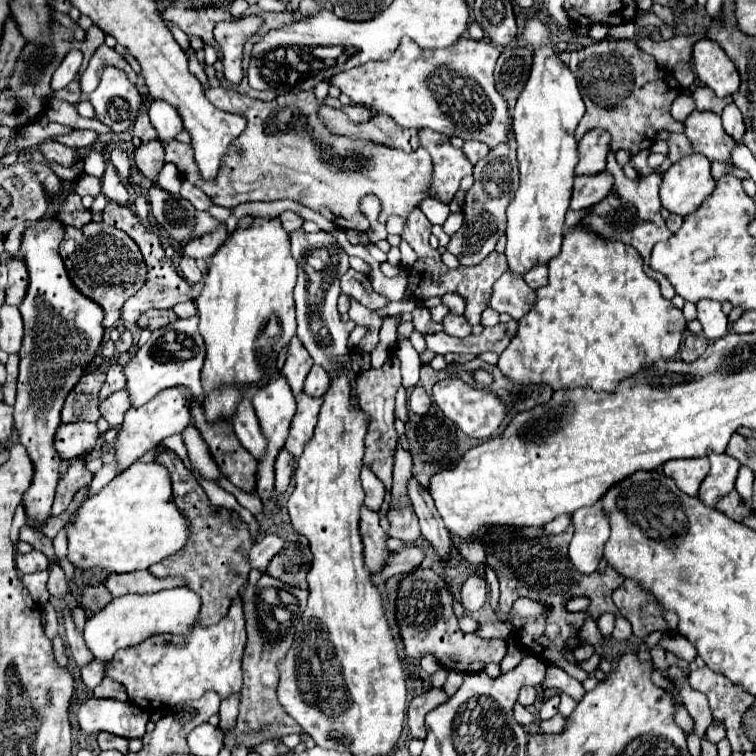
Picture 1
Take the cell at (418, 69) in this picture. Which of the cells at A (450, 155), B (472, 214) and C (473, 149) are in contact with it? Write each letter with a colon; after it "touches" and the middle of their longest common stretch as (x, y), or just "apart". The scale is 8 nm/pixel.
A: touches (435, 130)
B: touches (500, 143)
C: touches (479, 140)

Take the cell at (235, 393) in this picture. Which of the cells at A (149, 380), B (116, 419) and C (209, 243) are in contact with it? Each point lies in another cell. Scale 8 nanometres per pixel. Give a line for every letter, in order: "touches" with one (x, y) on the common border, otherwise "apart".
A: touches (204, 356)
B: apart
C: touches (218, 249)

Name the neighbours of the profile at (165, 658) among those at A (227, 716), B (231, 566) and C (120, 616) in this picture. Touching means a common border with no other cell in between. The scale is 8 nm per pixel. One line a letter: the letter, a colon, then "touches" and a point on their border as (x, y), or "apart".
A: touches (230, 695)
B: touches (221, 618)
C: touches (147, 638)

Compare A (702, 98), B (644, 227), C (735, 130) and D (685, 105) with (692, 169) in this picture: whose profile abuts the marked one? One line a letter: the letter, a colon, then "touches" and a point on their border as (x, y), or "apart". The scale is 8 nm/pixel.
A: apart
B: touches (659, 192)
C: apart
D: apart

